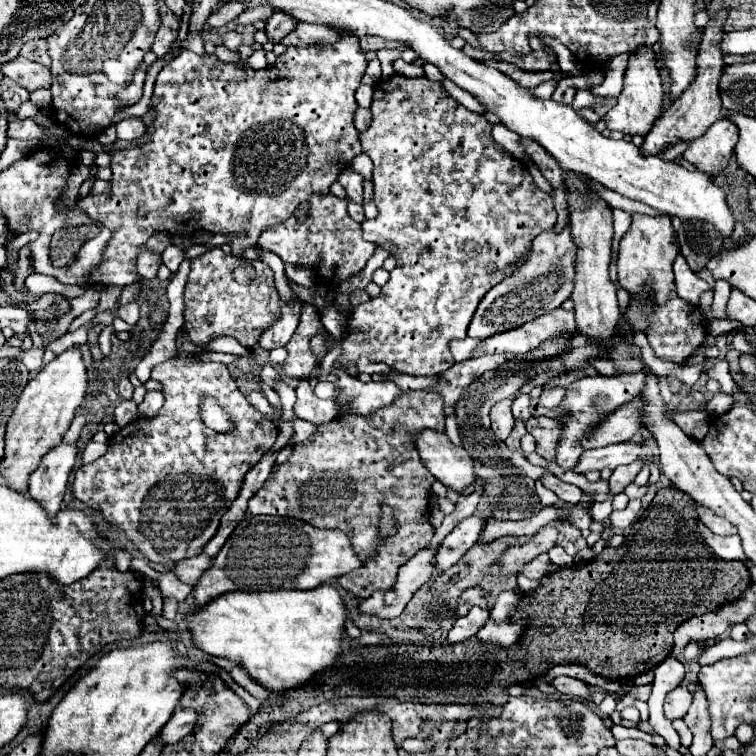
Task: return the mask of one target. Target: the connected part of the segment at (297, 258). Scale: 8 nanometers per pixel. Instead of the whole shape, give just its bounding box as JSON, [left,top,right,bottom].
[258,193,378,287]

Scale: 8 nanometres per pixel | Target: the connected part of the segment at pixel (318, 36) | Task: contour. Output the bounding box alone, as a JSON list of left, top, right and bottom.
[282,23,340,47]

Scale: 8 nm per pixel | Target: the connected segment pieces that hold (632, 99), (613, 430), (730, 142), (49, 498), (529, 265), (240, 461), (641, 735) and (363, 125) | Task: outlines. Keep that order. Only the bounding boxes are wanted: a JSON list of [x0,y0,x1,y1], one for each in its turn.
[[604,45,664,135],[582,397,644,449],[682,117,738,177],[28,443,80,517],[468,221,578,339],[72,357,276,565],[611,725,653,744],[354,107,372,131]]

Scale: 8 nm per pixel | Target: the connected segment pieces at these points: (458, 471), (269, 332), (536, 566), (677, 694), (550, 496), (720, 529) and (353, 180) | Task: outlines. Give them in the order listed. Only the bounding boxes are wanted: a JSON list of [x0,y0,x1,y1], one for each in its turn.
[[416,431,476,495],[260,281,304,351],[522,553,548,579],[664,687,692,719],[535,480,560,505],[698,505,736,535],[338,167,362,203]]

